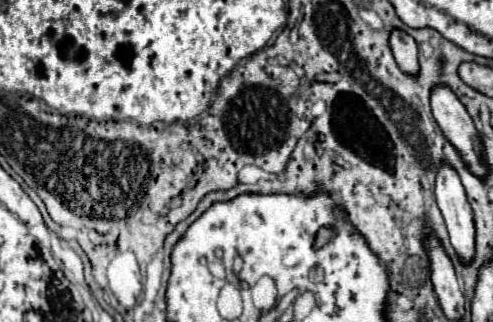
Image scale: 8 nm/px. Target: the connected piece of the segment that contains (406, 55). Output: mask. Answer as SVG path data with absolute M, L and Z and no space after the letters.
M392 31L390 47L392 47L392 53L394 53L398 67L406 75L418 75L420 65L418 65L418 45L416 45L416 41L404 31Z

